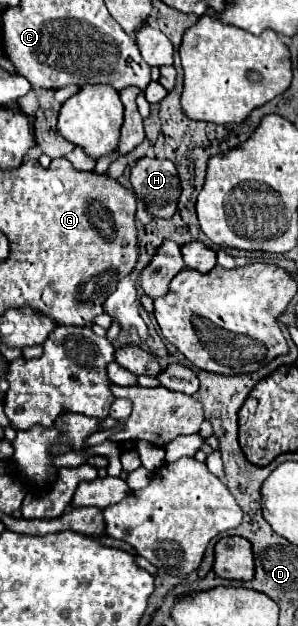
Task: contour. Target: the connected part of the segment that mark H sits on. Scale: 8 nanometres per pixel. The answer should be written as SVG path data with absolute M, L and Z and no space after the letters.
M143 157L131 169L131 185L137 199L153 217L169 219L177 211L181 195L179 175L171 161Z

